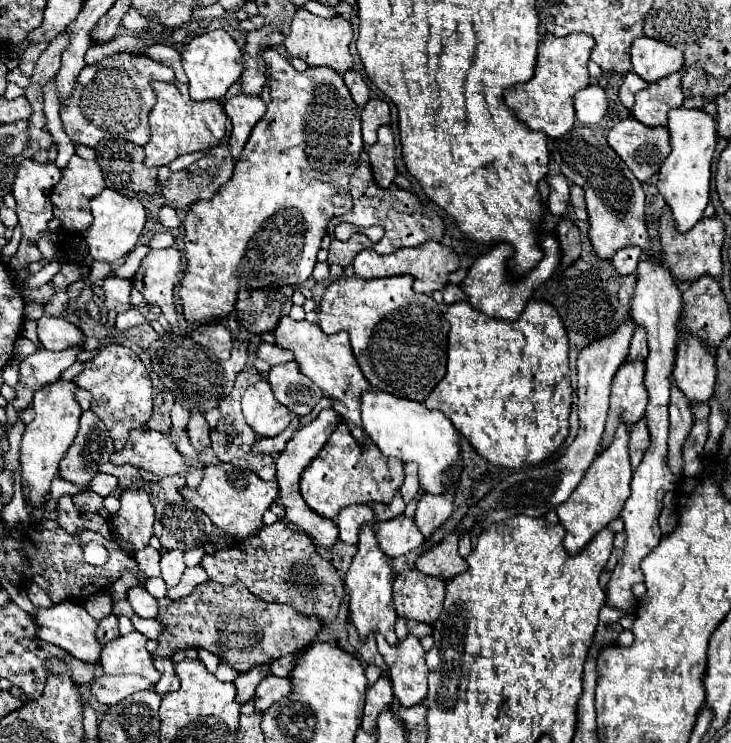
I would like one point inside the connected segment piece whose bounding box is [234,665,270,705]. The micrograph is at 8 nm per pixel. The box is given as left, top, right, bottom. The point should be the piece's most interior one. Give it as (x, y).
(246, 683)

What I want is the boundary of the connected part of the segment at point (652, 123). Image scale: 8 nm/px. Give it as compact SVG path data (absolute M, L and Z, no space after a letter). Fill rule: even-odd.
M684 71L672 73L666 79L660 79L658 83L652 83L646 89L638 91L630 115L646 127L664 127L668 111L680 107L684 101L680 87L682 73Z

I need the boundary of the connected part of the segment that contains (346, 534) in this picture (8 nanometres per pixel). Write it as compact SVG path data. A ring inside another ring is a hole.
M346 507L346 511L342 511L342 515L338 515L336 519L340 539L348 545L356 545L360 527L370 525L374 521L374 511L370 507Z

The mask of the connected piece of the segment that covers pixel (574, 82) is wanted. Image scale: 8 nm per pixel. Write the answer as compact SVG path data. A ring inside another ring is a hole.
M550 33L544 35L544 41L538 49L538 63L534 77L526 83L518 83L512 89L504 91L504 101L512 107L518 117L536 131L544 131L548 137L560 137L574 125L574 95L584 89L590 81L588 61L594 47L594 39L586 33L570 33L566 37L554 37Z

